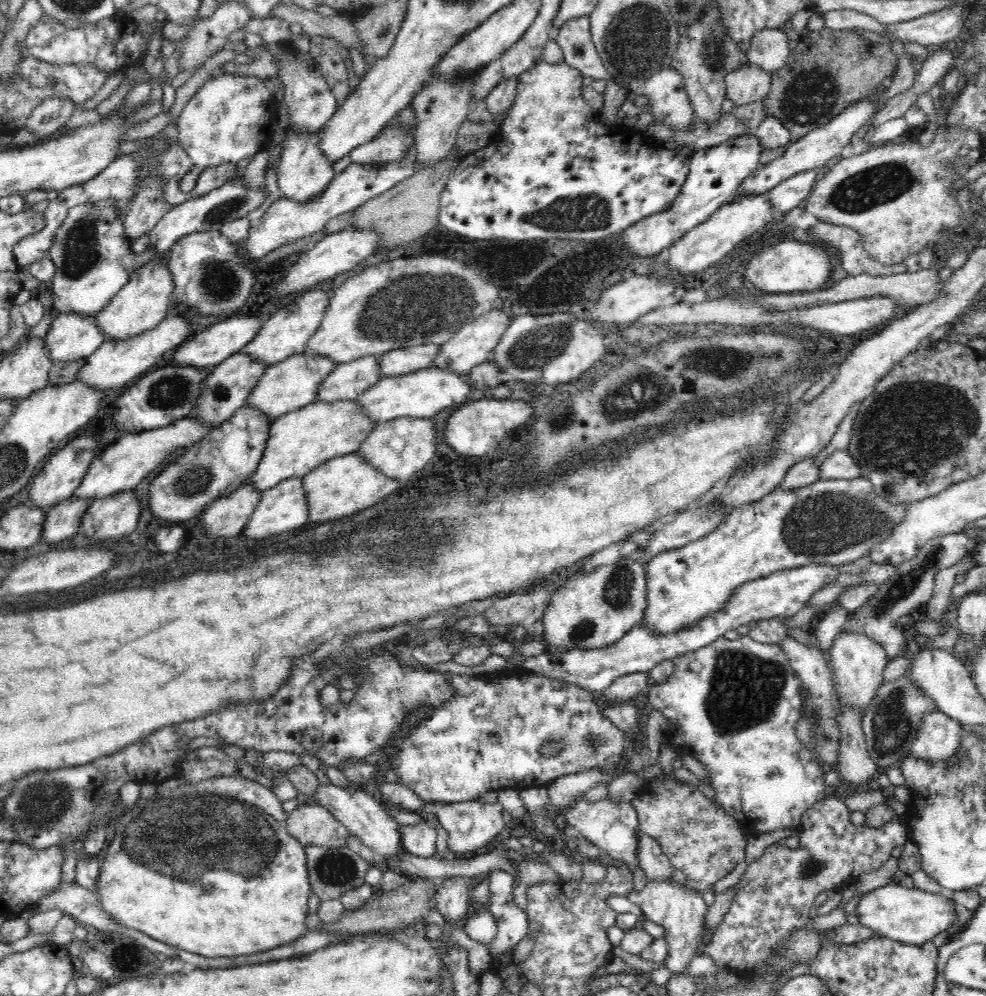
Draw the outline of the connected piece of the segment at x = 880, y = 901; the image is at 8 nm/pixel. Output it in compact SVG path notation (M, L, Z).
M888 884L867 892L858 902L856 910L859 923L871 928L876 934L902 944L921 945L946 930L956 920L955 907L955 902L941 893L932 894L916 887Z

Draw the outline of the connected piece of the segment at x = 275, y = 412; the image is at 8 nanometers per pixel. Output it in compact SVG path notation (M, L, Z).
M314 353L289 356L286 360L267 367L266 373L250 392L246 405L262 411L264 415L268 415L268 419L274 422L287 412L295 411L316 401L320 384L335 370L337 365L332 359Z

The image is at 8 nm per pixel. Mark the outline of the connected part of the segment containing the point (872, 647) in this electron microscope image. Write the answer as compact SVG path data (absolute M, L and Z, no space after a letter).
M842 631L836 636L830 652L831 671L833 672L833 688L838 694L838 701L844 708L866 712L876 699L876 692L882 686L884 668L889 660L884 648L864 634Z

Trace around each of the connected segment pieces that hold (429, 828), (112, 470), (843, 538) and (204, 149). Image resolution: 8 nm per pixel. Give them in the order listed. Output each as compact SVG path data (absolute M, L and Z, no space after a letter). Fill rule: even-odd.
M432 821L399 826L402 849L409 854L430 858L436 854L436 829Z
M184 417L165 427L142 431L139 433L123 434L118 440L107 444L103 450L92 460L90 468L80 486L73 493L82 500L103 499L115 495L117 492L136 488L156 466L163 460L172 456L178 448L190 448L198 440L202 440L215 426L200 421L196 417Z
M858 477L850 480L818 480L814 484L808 484L808 486L796 488L796 490L787 490L778 486L772 492L766 494L762 500L752 502L752 504L744 504L744 506L732 510L724 522L720 523L716 530L706 536L690 544L685 544L682 548L660 552L658 556L654 556L650 563L645 565L647 573L647 608L645 616L640 621L643 624L647 624L655 634L670 636L674 632L680 632L682 628L694 628L696 624L700 624L699 620L704 619L704 616L720 612L724 608L724 604L728 604L728 598L736 592L736 588L740 588L740 586L750 582L750 580L758 580L764 578L764 576L770 576L774 572L788 571L806 565L846 565L862 558L862 556L867 556L871 548L875 544L884 542L892 534L893 528L906 516L905 510L907 508L905 508L905 504L908 503L898 501L894 504L886 505L881 502L880 496L874 495L872 485L871 480Z
M224 73L208 80L184 106L175 120L177 141L194 167L182 178L180 189L191 191L199 174L218 164L237 165L241 160L253 160L272 142L276 106L269 84L256 76Z

